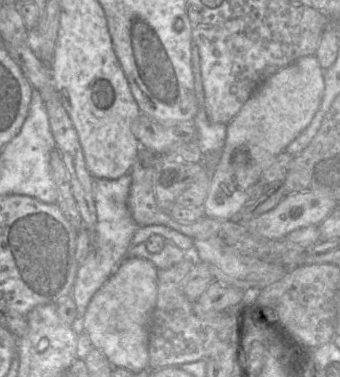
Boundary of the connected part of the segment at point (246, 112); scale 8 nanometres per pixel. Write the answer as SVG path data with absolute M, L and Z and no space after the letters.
M315 55L298 58L262 82L227 125L226 143L221 159L211 174L207 197L202 206L205 216L222 220L235 219L248 202L248 189L260 182L262 171L304 130L318 111L323 97L324 70Z

